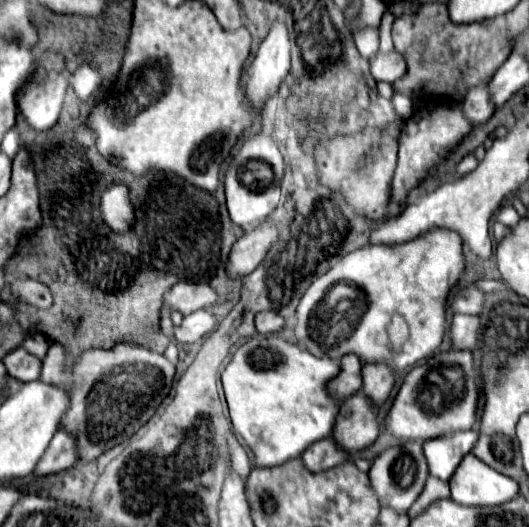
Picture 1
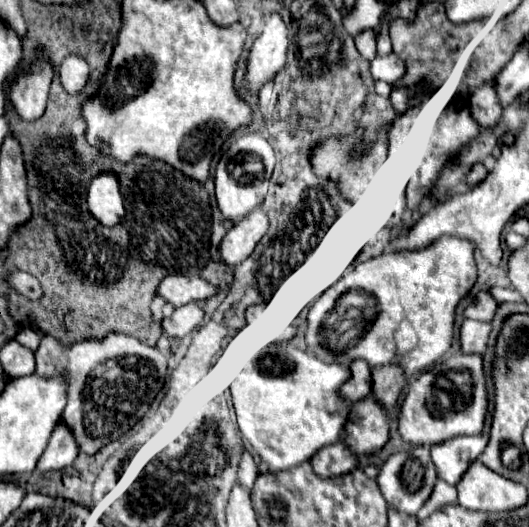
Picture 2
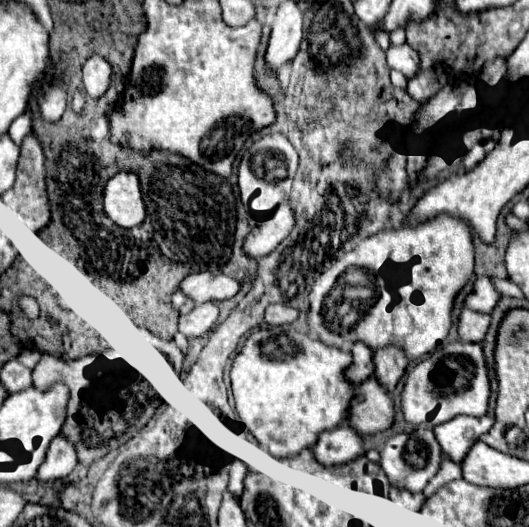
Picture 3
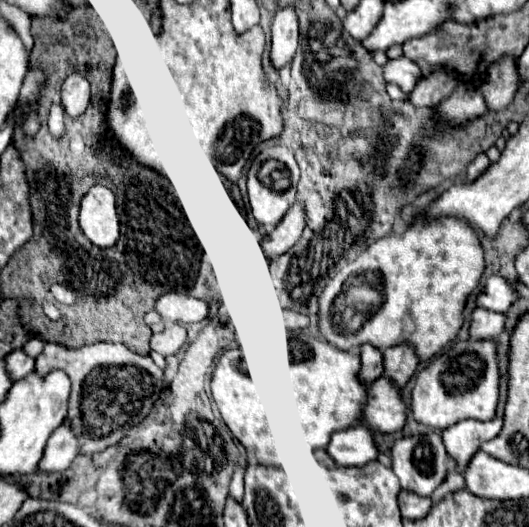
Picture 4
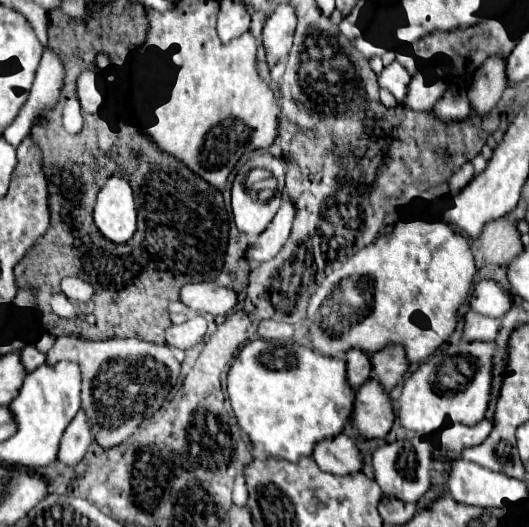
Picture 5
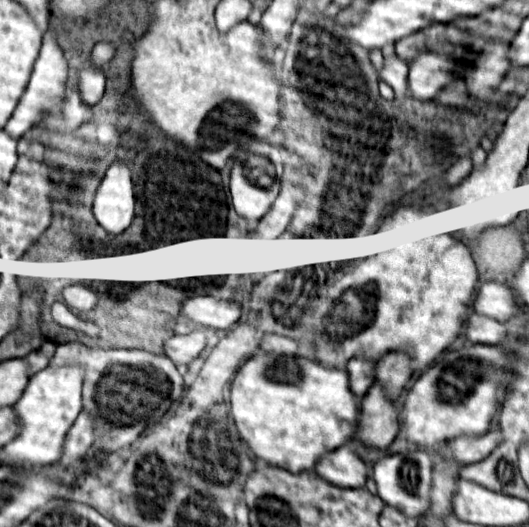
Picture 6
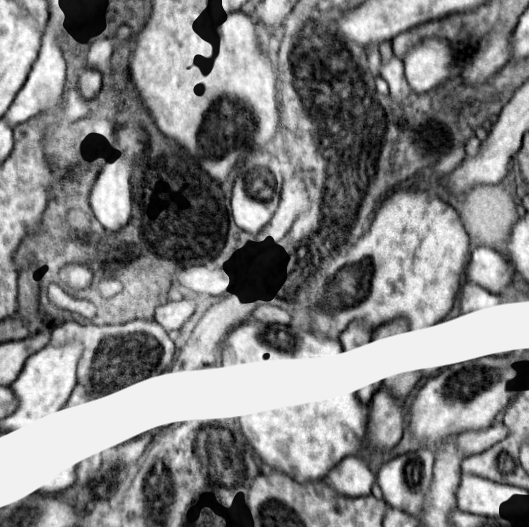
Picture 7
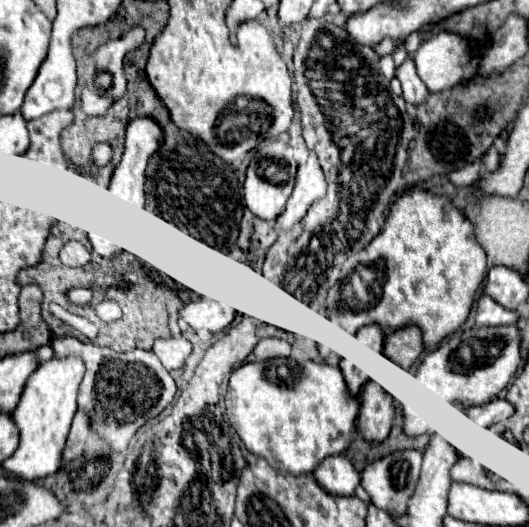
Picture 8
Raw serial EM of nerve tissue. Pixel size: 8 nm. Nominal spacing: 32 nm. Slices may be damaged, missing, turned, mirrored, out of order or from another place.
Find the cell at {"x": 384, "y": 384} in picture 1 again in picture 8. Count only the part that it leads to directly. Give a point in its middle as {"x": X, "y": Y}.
{"x": 402, "y": 348}

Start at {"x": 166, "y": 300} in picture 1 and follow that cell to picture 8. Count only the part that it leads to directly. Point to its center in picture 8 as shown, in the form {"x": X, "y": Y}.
{"x": 208, "y": 315}

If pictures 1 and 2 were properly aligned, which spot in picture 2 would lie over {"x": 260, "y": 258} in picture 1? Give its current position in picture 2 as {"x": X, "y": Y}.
{"x": 248, "y": 249}

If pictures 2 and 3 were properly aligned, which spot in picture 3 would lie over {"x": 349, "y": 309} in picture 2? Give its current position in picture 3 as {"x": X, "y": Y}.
{"x": 348, "y": 290}

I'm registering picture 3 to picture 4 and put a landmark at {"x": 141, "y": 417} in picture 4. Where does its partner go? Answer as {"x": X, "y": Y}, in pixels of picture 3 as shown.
{"x": 143, "y": 422}

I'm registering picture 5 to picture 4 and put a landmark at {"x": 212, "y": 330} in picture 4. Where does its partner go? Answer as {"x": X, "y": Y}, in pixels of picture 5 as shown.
{"x": 236, "y": 320}

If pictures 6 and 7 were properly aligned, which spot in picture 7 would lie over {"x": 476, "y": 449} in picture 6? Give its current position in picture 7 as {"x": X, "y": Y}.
{"x": 477, "y": 443}

